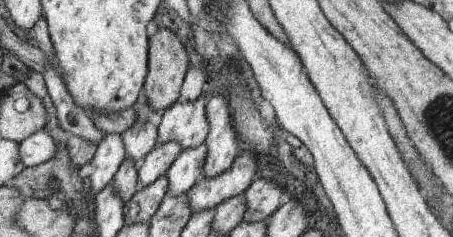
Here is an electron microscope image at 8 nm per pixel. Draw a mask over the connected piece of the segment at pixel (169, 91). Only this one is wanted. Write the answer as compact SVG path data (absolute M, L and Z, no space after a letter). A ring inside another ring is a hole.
M160 26L150 40L150 74L145 89L147 103L155 112L177 102L187 68L187 54L179 38Z

